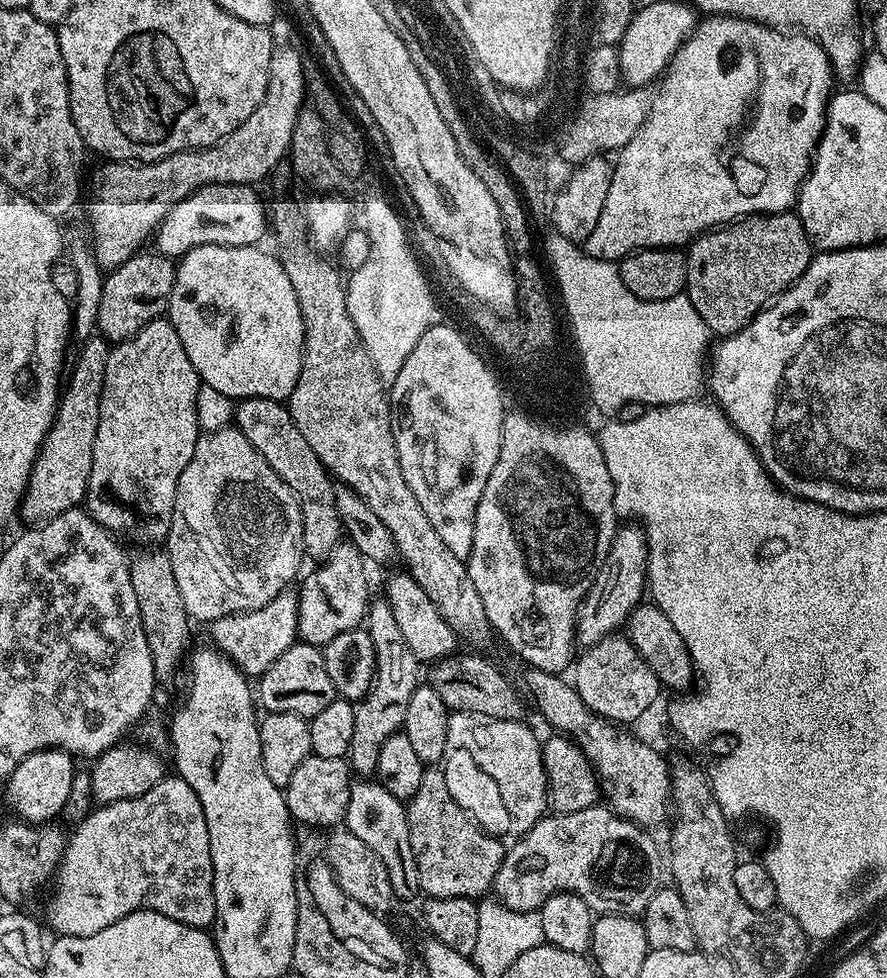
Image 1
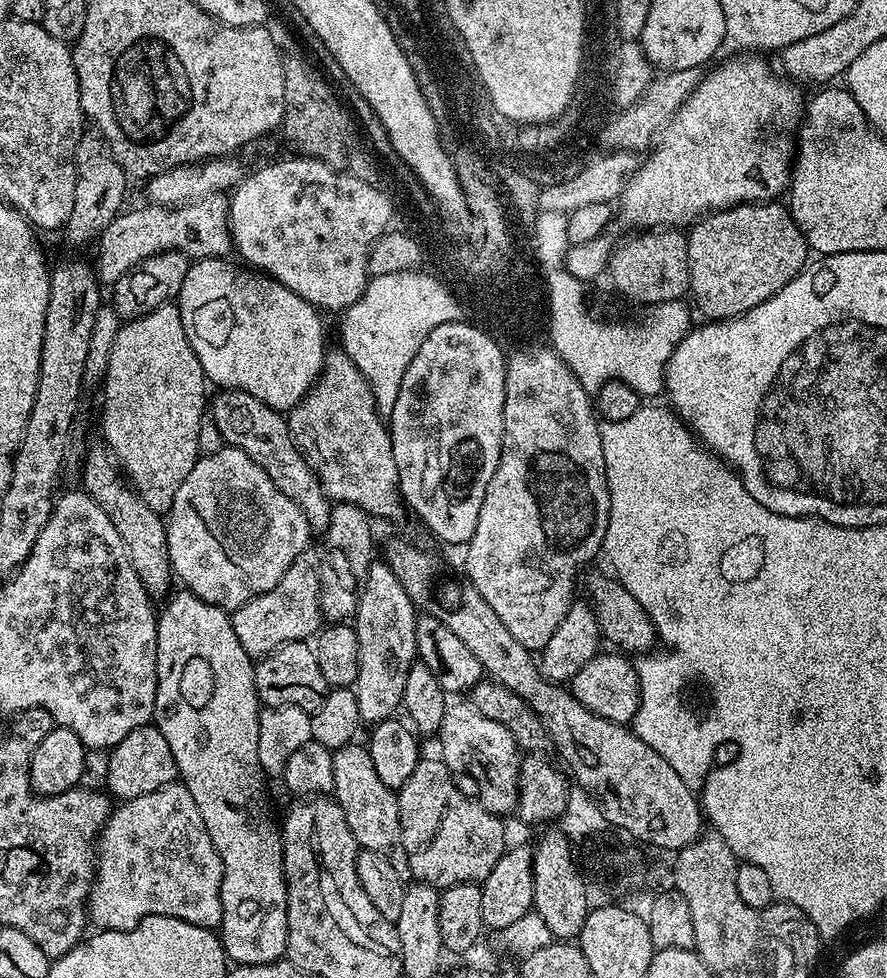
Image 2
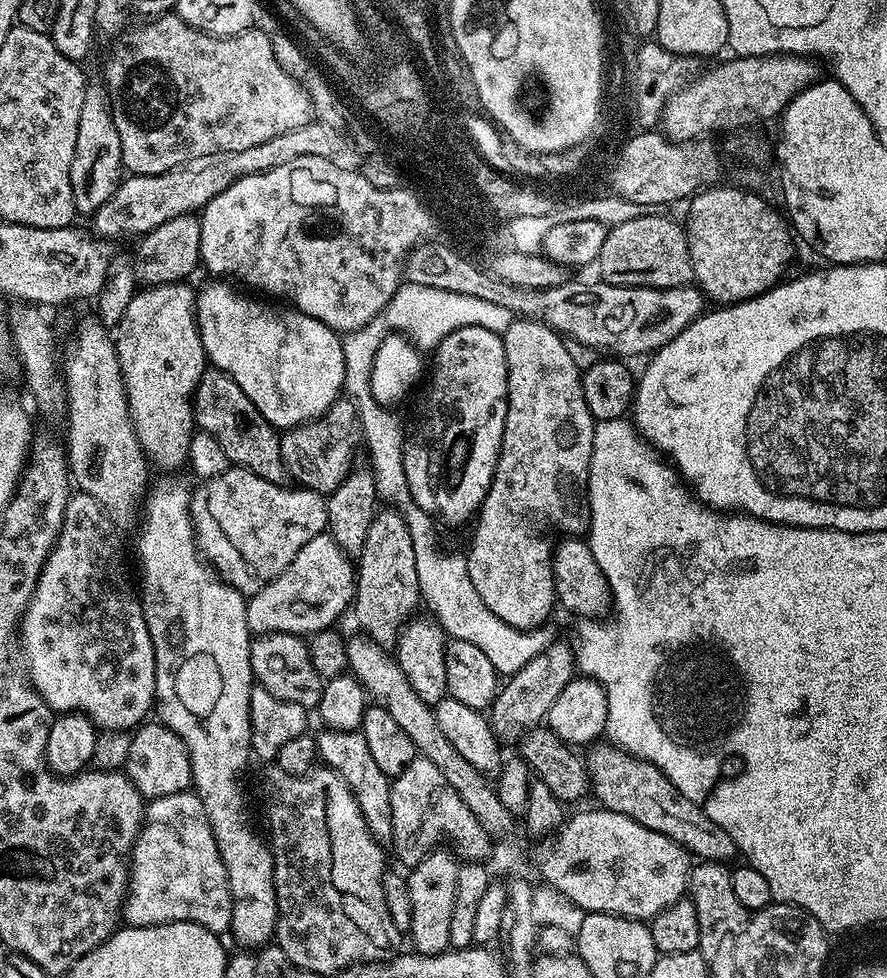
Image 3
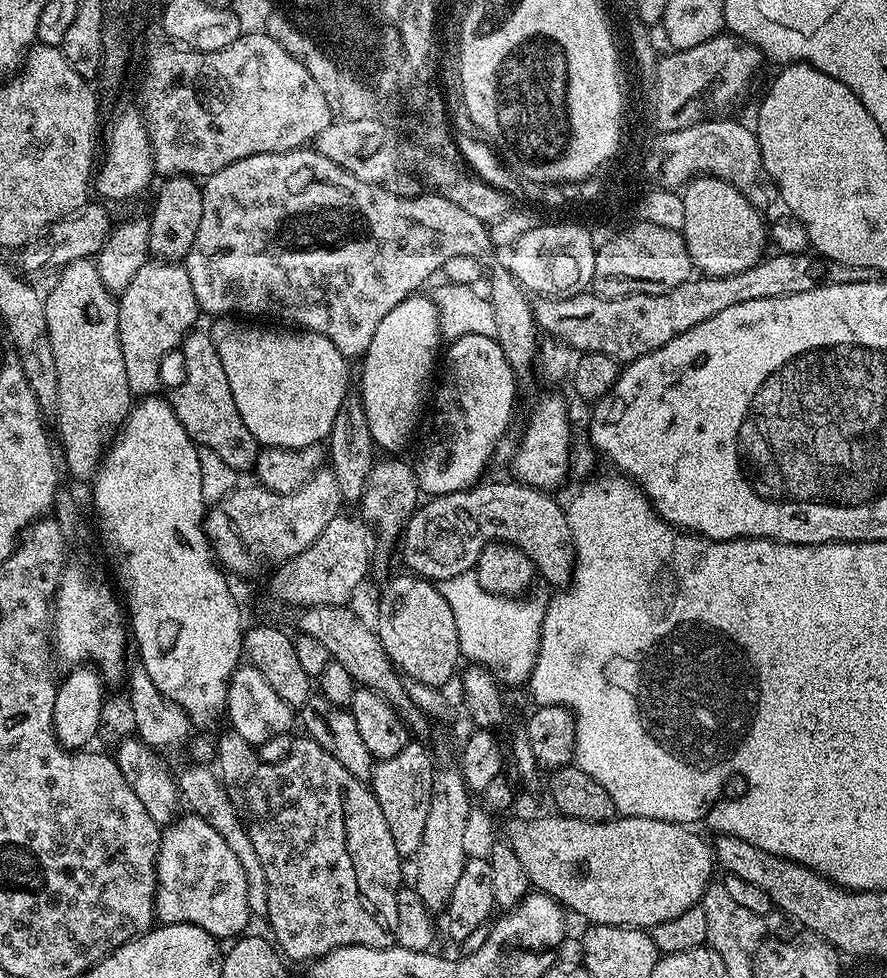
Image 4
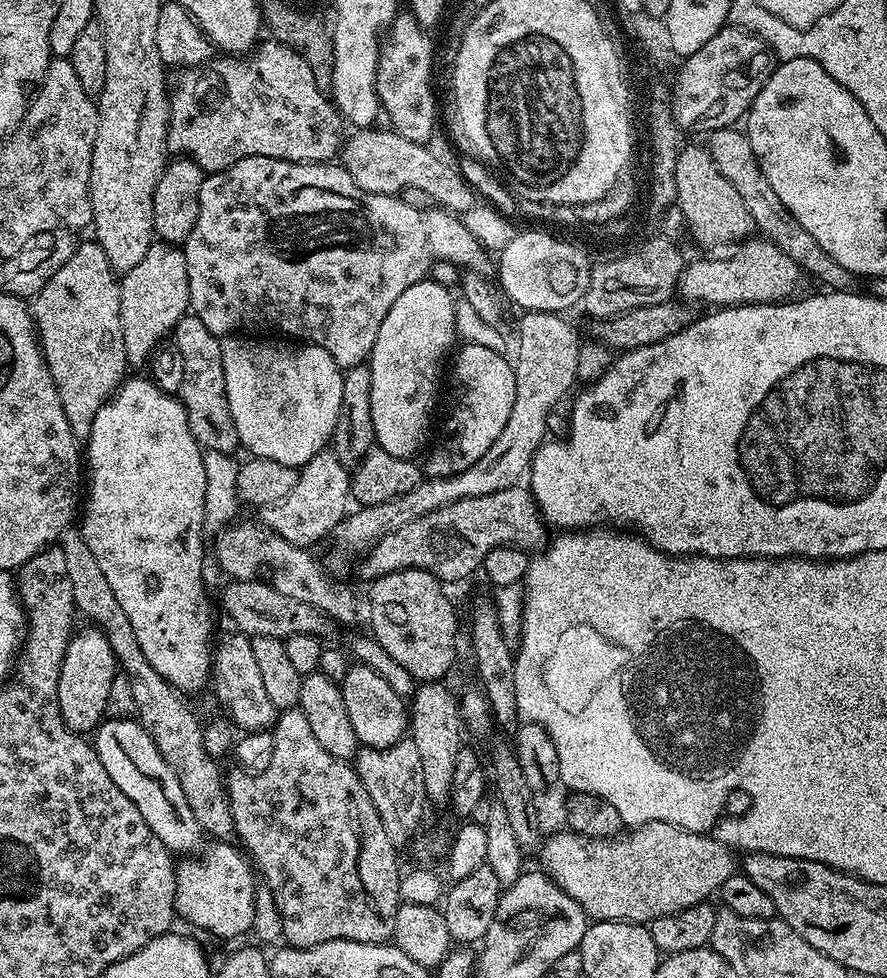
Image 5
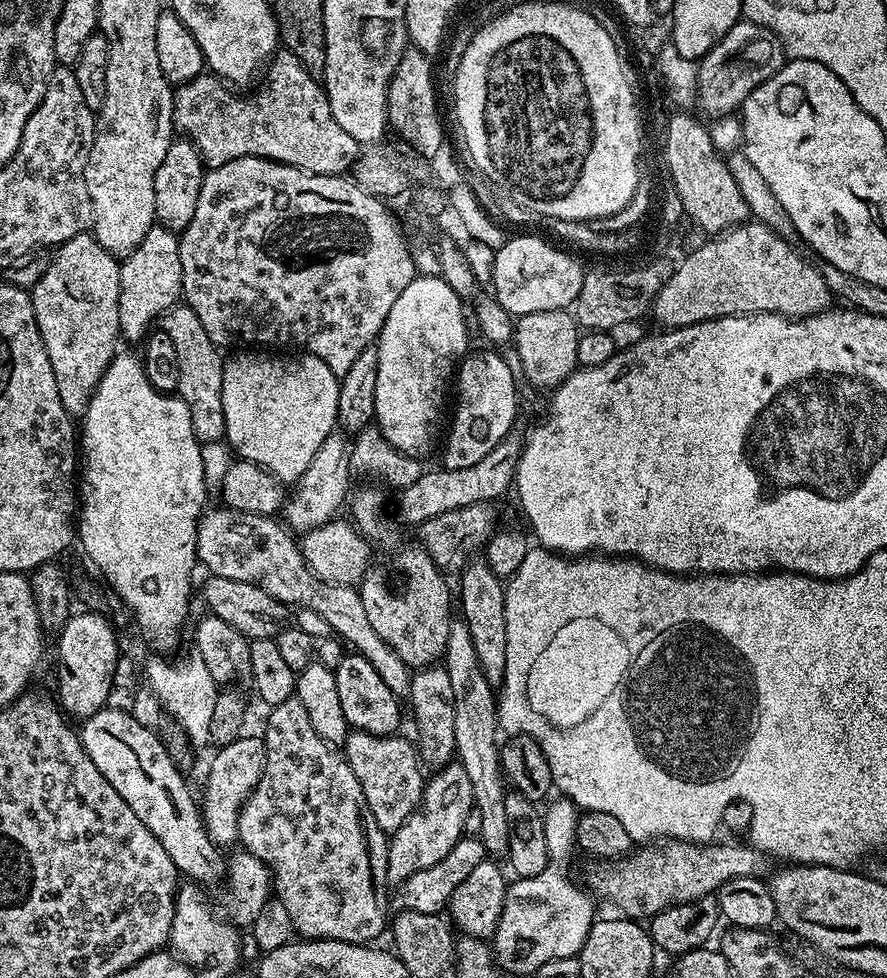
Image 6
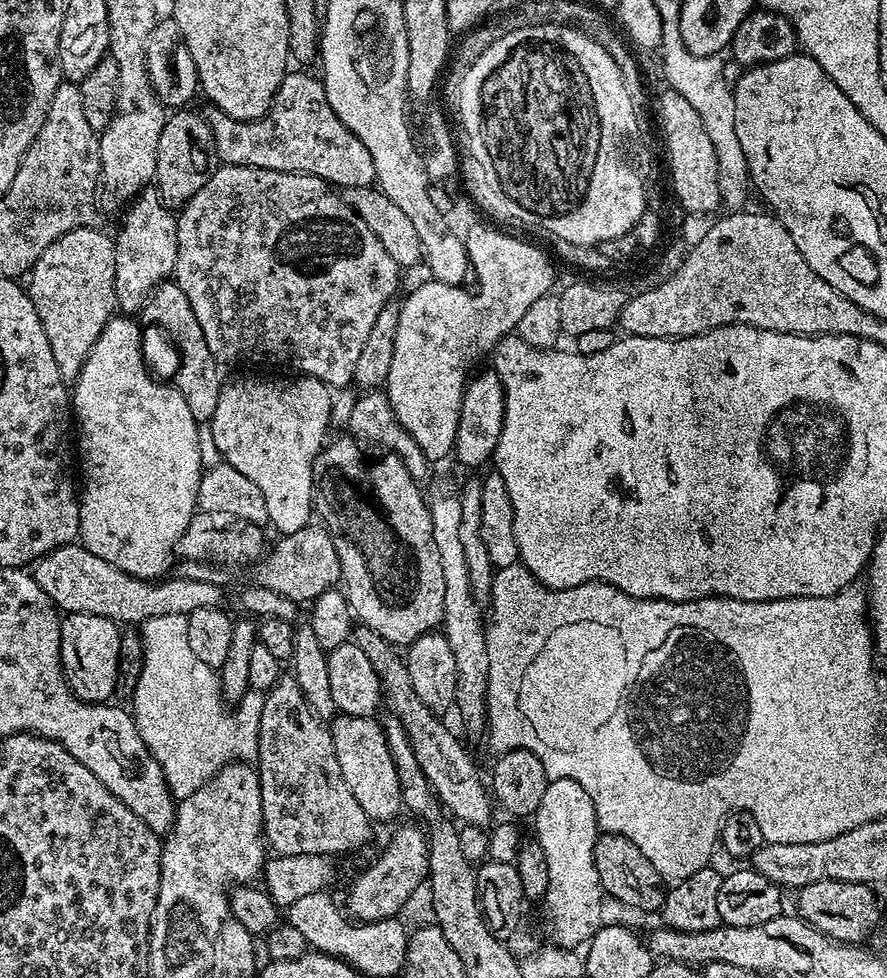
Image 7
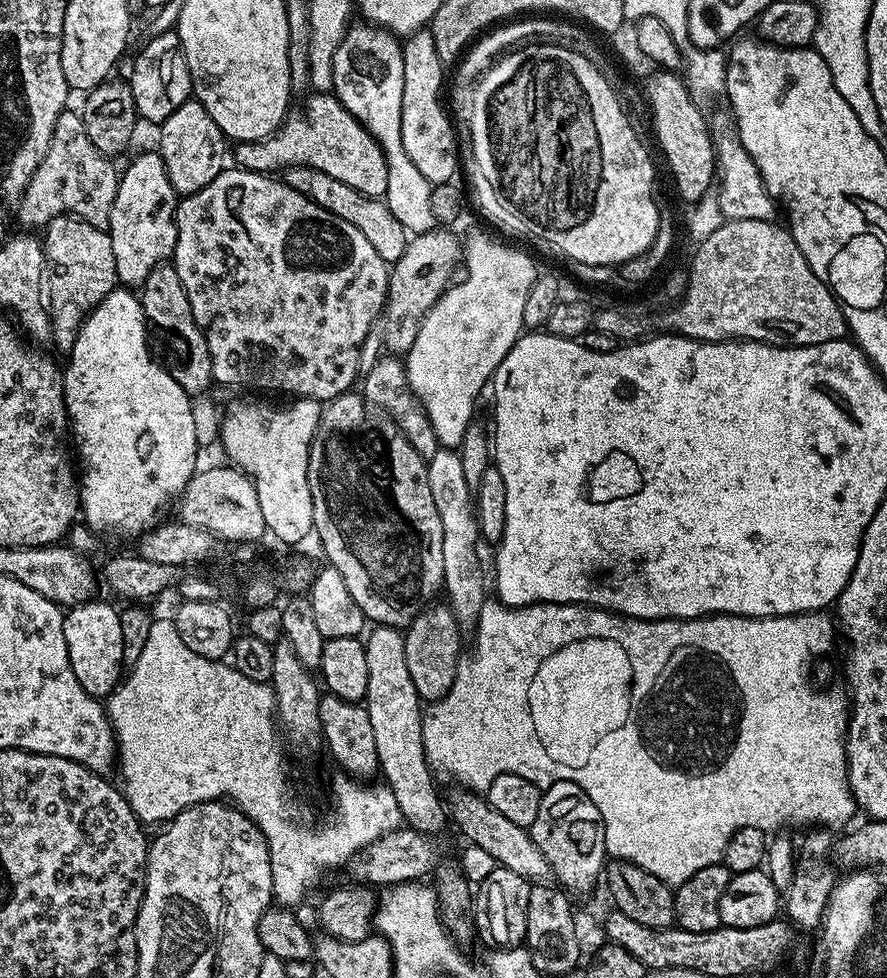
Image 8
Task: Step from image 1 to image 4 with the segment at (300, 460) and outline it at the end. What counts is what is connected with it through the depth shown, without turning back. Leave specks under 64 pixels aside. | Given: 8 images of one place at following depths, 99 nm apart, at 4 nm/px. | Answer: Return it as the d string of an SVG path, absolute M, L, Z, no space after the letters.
M193 330L184 338L184 381L173 390L170 403L178 422L190 434L200 448L209 448L226 462L237 474L251 469L260 453L254 434L242 422L242 414L234 406L234 394L230 394L230 382L226 382L226 370L222 370L222 358L218 358L218 346L214 346L211 331Z

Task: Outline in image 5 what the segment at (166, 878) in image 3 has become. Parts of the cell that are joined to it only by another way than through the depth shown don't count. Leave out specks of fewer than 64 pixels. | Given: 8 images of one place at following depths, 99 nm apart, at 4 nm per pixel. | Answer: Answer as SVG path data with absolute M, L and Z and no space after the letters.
M212 842L201 860L184 860L175 865L176 907L175 915L188 924L232 940L235 936L249 935L253 931L254 900L257 881L252 881L254 868L239 847L231 848L228 842Z

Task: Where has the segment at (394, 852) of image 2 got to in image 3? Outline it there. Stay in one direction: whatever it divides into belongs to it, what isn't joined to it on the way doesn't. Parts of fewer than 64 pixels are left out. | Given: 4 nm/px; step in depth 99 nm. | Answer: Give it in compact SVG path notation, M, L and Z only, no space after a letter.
M320 730L315 733L318 756L327 767L336 771L352 788L354 798L358 802L358 810L362 818L366 818L366 826L375 840L388 842L392 839L392 823L390 822L390 777L382 774L381 768L374 763L374 757L366 746L366 738L360 731L343 732L342 730Z

